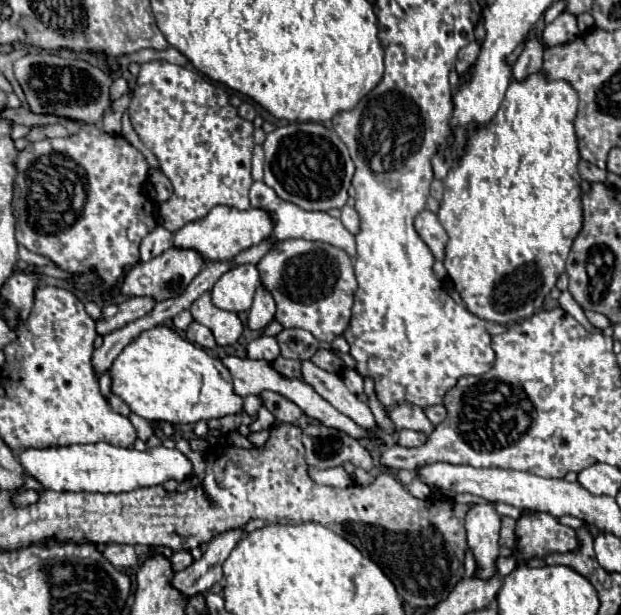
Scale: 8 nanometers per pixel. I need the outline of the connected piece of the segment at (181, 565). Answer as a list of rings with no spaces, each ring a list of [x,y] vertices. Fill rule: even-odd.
[[[175,552],[169,560],[171,560],[171,570],[173,570],[173,572],[181,572],[181,570],[185,570],[187,566],[193,564],[193,558],[191,558],[189,552]]]

